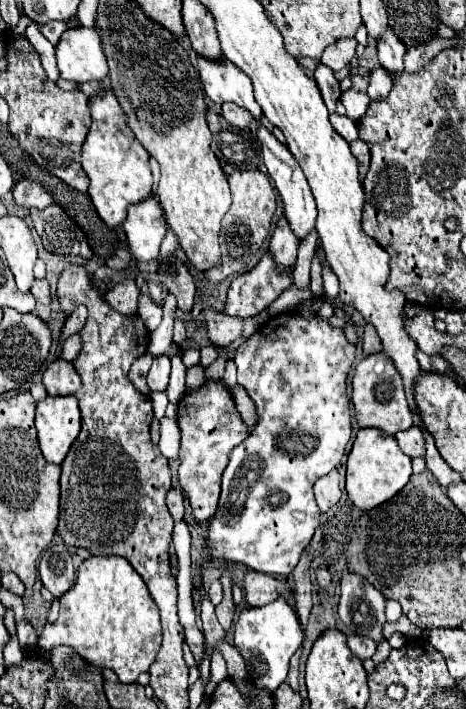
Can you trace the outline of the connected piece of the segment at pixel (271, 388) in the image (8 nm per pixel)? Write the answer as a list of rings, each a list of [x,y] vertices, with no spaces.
[[[287,312],[287,314],[279,314],[279,316],[271,318],[267,324],[263,324],[253,334],[253,338],[249,338],[243,346],[237,348],[233,360],[237,364],[237,382],[241,386],[245,386],[245,390],[249,392],[249,396],[257,404],[259,422],[255,424],[251,434],[239,446],[235,446],[233,452],[231,452],[231,460],[229,460],[225,472],[223,472],[219,506],[217,506],[215,516],[209,520],[209,528],[207,528],[207,534],[205,534],[205,550],[207,550],[207,556],[211,558],[211,562],[215,564],[215,568],[223,568],[229,562],[235,562],[235,564],[243,562],[247,568],[257,570],[257,572],[269,572],[269,574],[275,574],[275,576],[287,576],[297,566],[301,552],[311,542],[313,532],[319,526],[319,514],[321,512],[319,512],[319,506],[317,506],[317,502],[313,498],[313,484],[315,484],[317,478],[329,474],[341,462],[345,446],[347,446],[347,442],[351,438],[351,416],[349,416],[349,400],[347,400],[347,374],[349,374],[351,364],[355,360],[355,346],[347,342],[347,338],[345,338],[341,328],[329,326],[327,320],[323,320],[323,318],[309,320],[309,318],[303,318],[297,312]]]

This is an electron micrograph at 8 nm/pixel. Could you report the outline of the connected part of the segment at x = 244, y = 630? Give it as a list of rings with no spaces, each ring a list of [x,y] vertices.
[[[283,596],[265,606],[247,606],[235,622],[233,644],[243,656],[249,676],[257,686],[263,686],[271,692],[275,692],[275,688],[283,684],[283,680],[287,678],[289,658],[299,650],[301,642],[303,642],[303,628],[297,610]]]

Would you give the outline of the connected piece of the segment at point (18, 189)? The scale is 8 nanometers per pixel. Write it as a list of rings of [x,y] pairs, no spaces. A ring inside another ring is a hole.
[[[23,178],[15,184],[13,200],[19,208],[27,208],[27,210],[31,210],[31,208],[43,210],[53,202],[53,198],[37,182],[27,180],[27,178]]]

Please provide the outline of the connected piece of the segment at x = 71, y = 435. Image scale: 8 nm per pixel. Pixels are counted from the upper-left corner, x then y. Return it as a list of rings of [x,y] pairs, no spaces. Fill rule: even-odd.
[[[47,396],[37,402],[35,428],[47,462],[61,464],[81,430],[81,414],[75,396]]]

